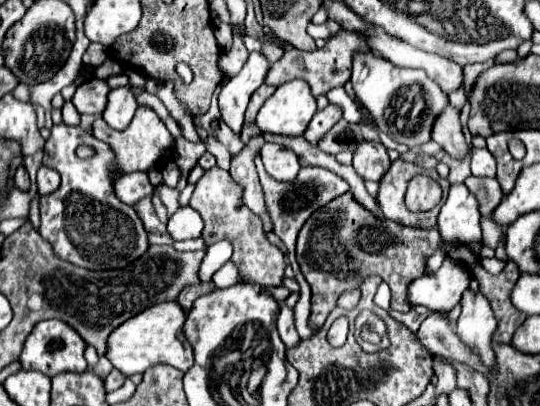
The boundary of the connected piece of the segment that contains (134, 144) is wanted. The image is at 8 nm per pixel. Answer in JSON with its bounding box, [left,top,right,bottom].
[93,107,173,173]

